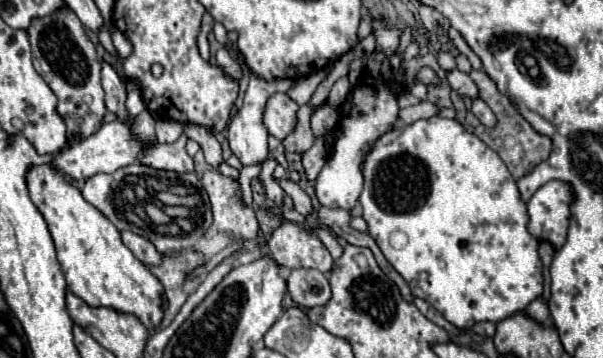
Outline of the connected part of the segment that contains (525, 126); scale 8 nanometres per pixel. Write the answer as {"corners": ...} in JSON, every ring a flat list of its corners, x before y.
{"corners":[[471,71,469,77,475,81,477,89,479,89,479,99,483,99,491,111,495,113,497,117,497,127,493,129,487,129,487,127,475,127,475,135,487,145,491,147,493,151,499,153,499,157,503,159,503,163,507,165,509,173,513,175,513,179,521,179,525,177,529,171,533,171,533,167,537,167,539,163,543,163,549,153,551,153,551,141,545,137,545,135,539,135,521,115,519,111,513,107,513,103,509,101,507,95,501,95,495,81,489,79,489,75,485,71]]}

